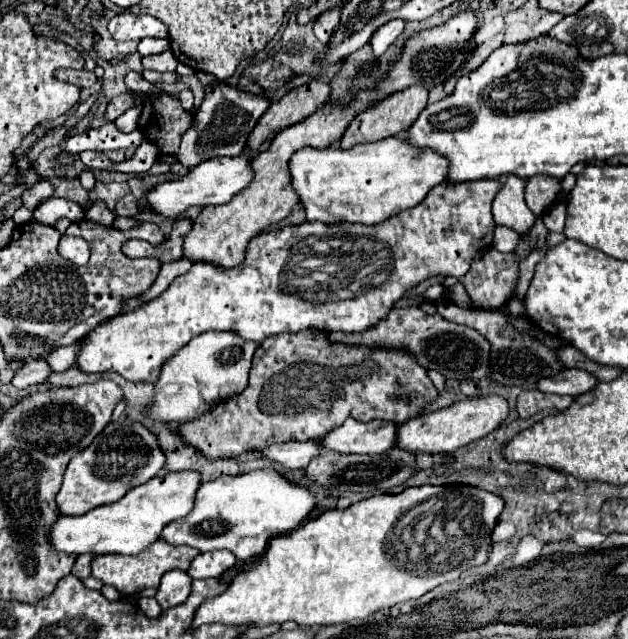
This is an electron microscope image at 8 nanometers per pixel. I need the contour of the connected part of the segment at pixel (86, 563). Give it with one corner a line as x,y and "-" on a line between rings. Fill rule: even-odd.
84,554
84,556
78,556
76,558
76,564
74,564
74,568
72,568
72,574
76,576
76,578
86,578
86,576
90,576
90,562
92,562
92,554

